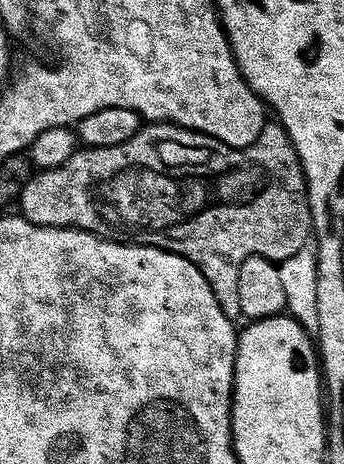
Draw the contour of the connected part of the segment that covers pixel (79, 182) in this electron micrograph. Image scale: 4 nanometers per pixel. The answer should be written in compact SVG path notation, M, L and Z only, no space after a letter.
M147 122L133 134L128 141L120 145L97 146L96 148L80 147L63 164L53 169L36 171L25 182L17 201L18 211L23 219L33 222L37 226L49 226L50 228L79 228L83 232L91 232L94 236L104 236L107 240L116 239L128 244L147 244L150 248L163 248L166 252L176 252L178 256L185 257L209 282L213 290L213 298L221 306L221 310L233 322L243 316L240 299L237 292L238 271L241 264L253 255L264 256L267 260L282 261L296 254L302 248L308 247L312 239L311 211L307 201L307 179L303 176L303 168L299 165L299 159L291 140L284 132L282 124L268 122L261 130L257 142L253 142L248 148L234 148L225 142L221 142L212 136L206 136L200 132L193 132L190 128L181 128L178 124L166 122Z

